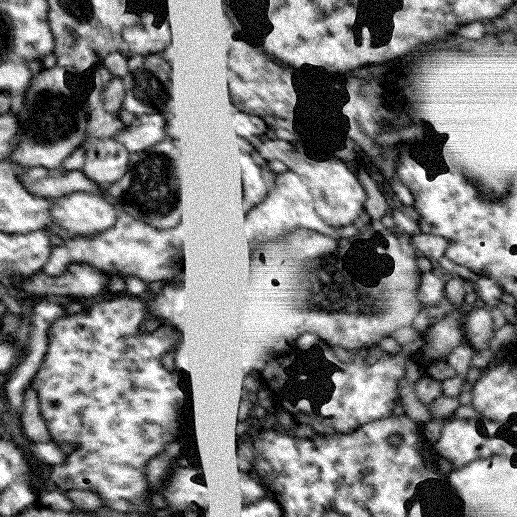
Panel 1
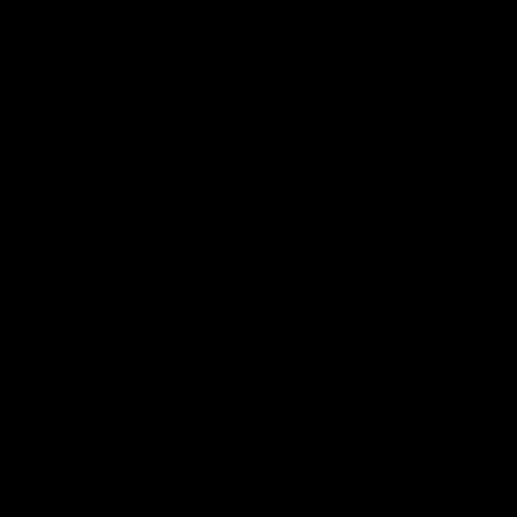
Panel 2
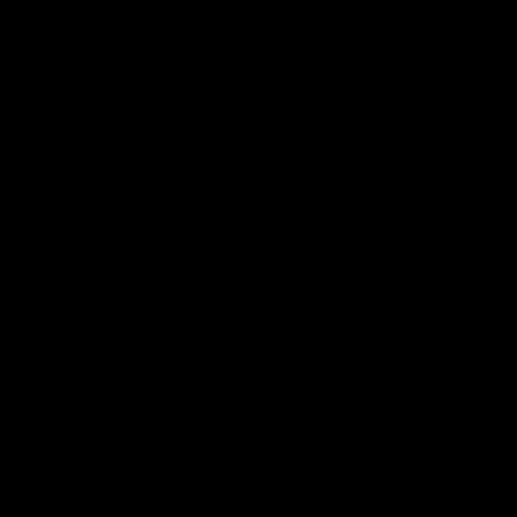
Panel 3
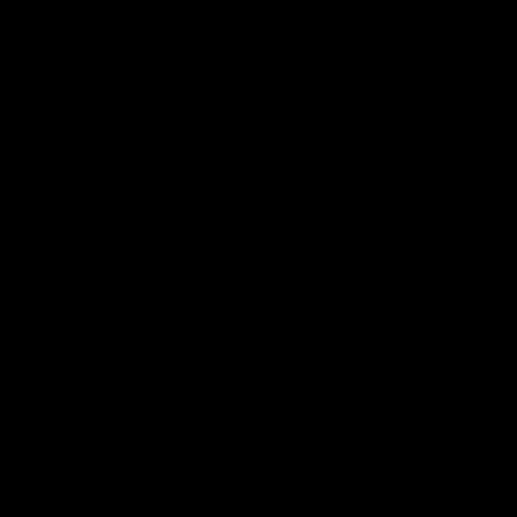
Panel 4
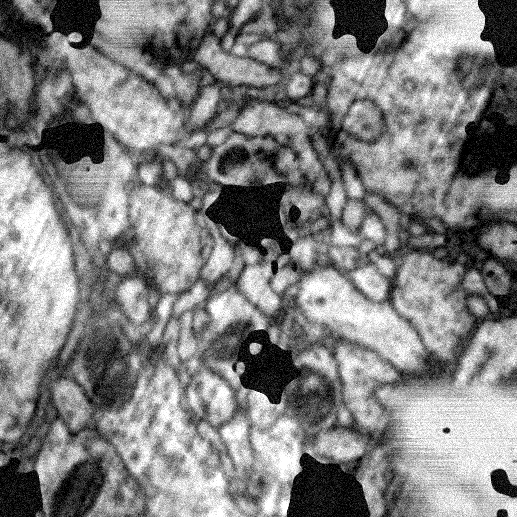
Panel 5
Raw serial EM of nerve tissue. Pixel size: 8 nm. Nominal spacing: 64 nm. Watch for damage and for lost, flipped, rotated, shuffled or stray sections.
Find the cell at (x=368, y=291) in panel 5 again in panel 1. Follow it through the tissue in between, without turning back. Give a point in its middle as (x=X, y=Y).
(x=345, y=396)

